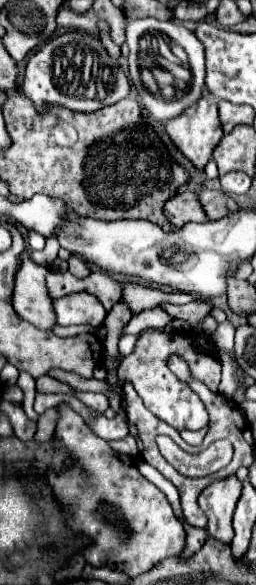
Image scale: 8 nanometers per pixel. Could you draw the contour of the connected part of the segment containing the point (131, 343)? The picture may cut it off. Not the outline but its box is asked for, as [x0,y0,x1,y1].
[118,332,142,357]

